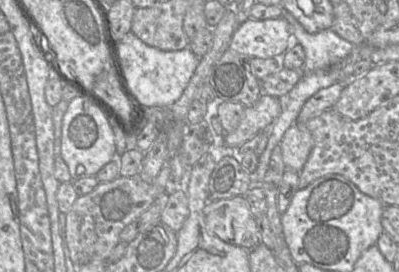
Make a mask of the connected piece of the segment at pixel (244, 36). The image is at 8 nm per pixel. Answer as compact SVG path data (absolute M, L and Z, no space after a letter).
M285 17L249 18L237 27L228 48L250 58L280 59L291 44L292 27Z

